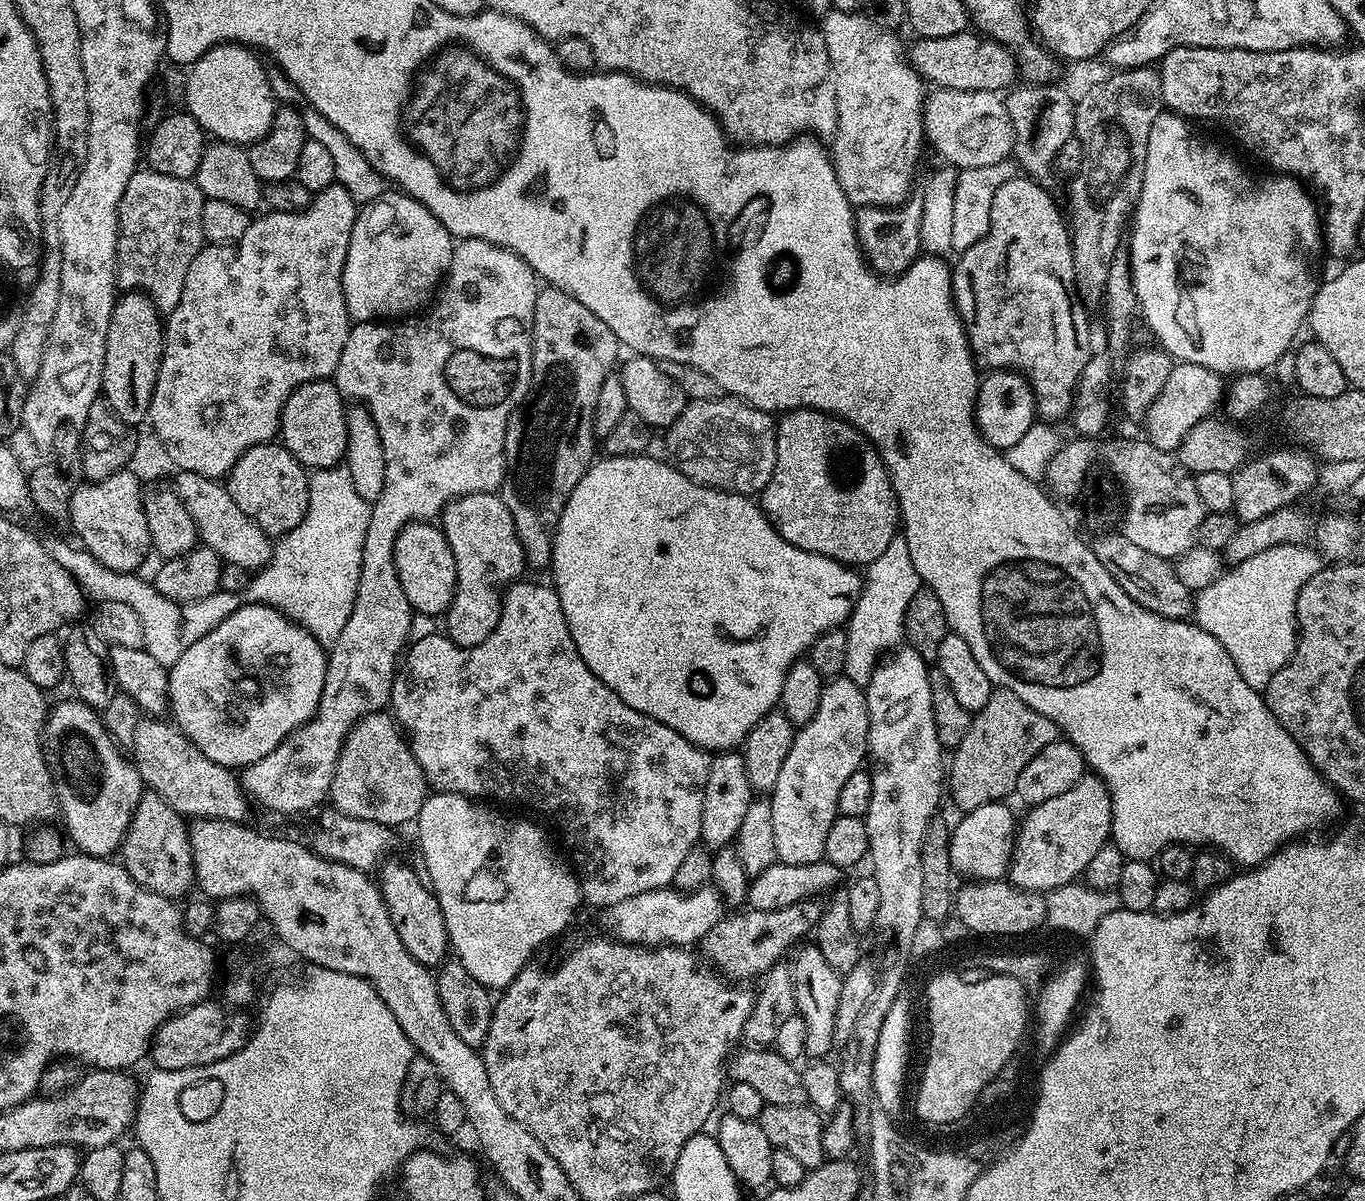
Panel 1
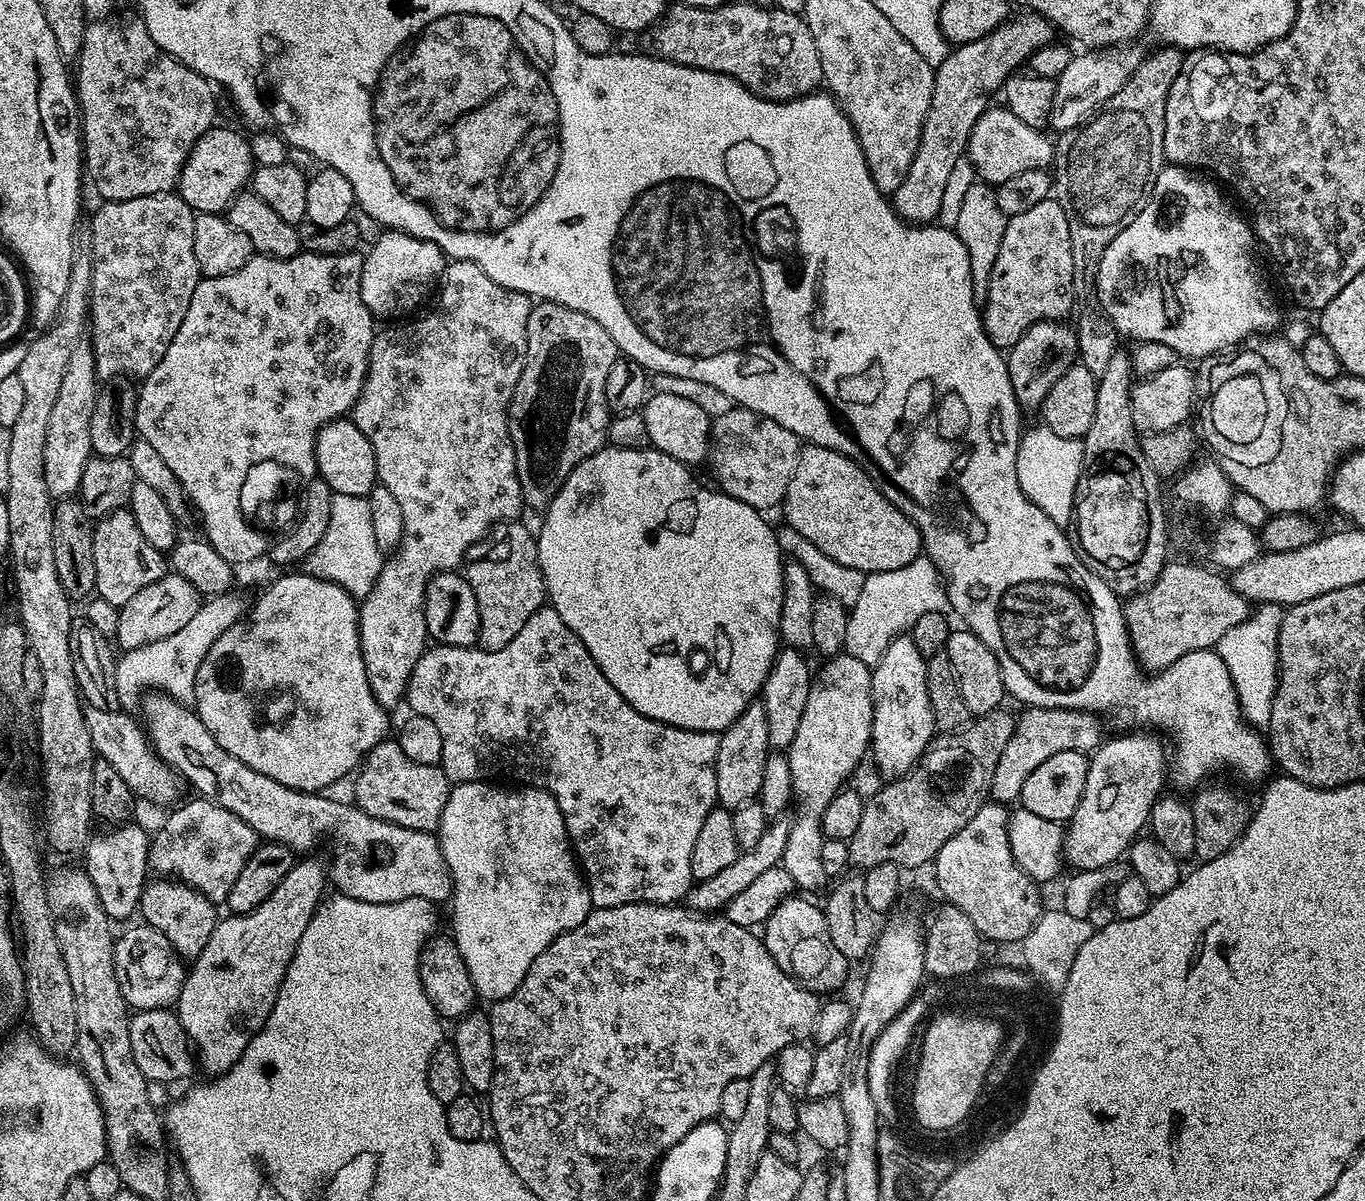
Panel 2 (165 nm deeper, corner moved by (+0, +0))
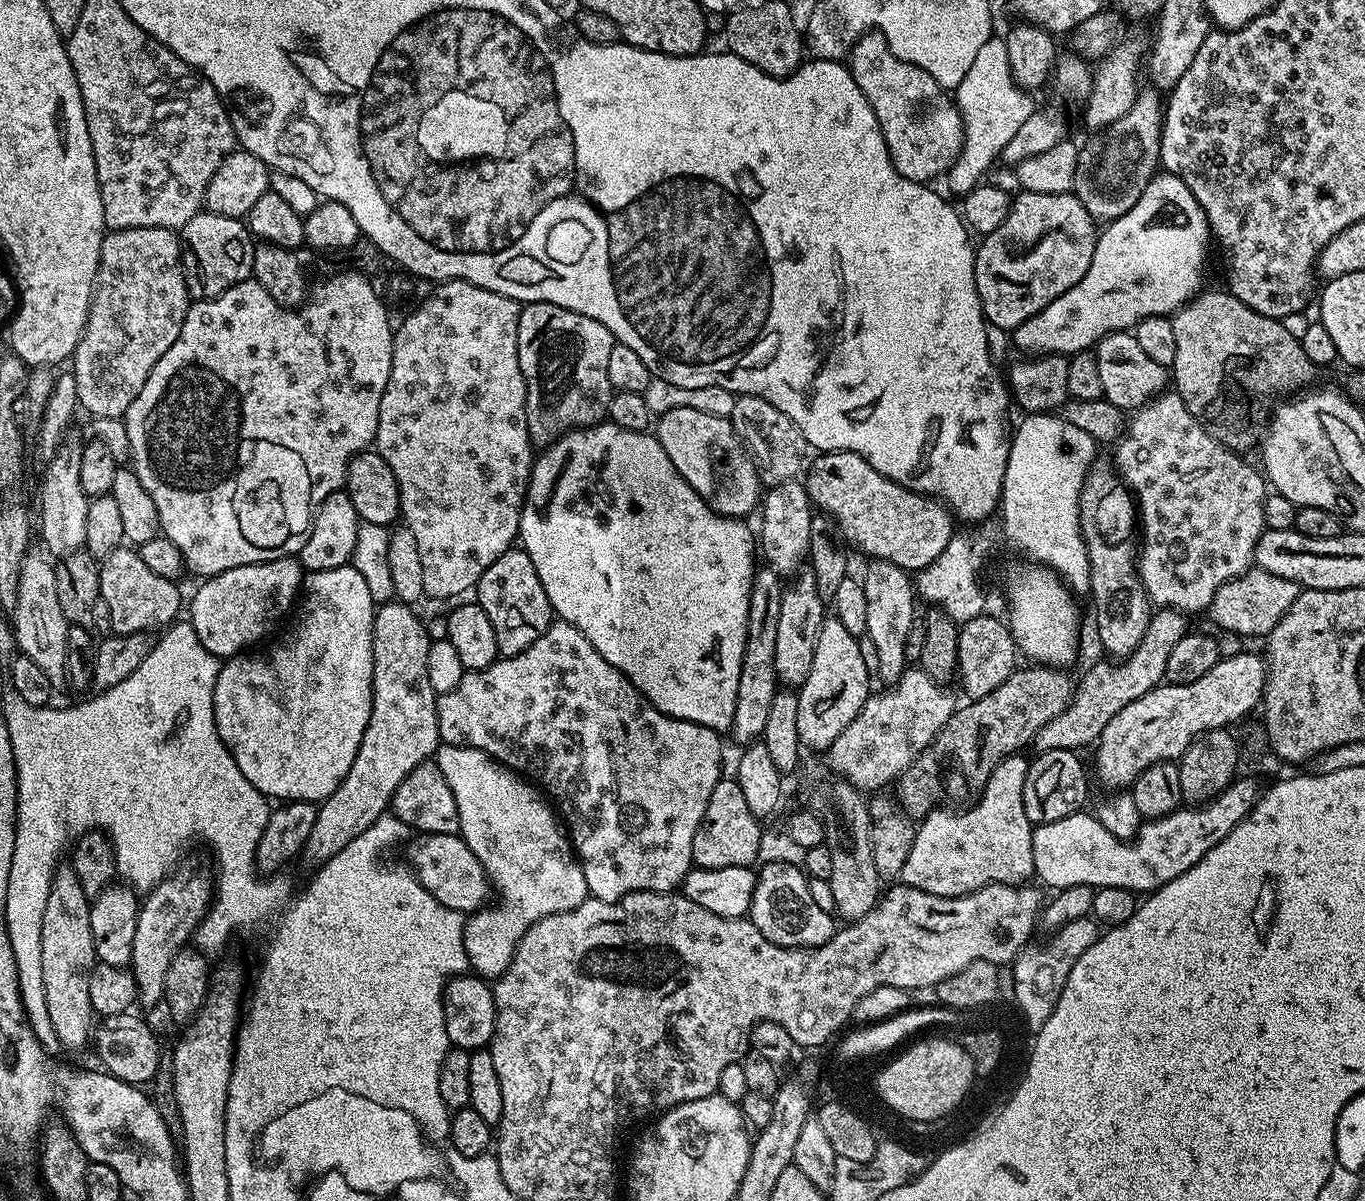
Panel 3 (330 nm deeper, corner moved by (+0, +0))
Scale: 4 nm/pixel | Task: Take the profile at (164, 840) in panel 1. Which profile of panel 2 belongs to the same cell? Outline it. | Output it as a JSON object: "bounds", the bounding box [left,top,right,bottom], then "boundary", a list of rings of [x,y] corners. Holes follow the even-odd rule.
{"bounds":[139,878,218,962],"boundary":[[[168,878],[154,880],[145,883],[144,893],[140,896],[139,915],[143,923],[160,930],[166,936],[177,957],[191,962],[198,954],[202,954],[202,946],[206,946],[206,942],[210,942],[210,934],[214,934],[218,923],[217,905],[189,884],[173,882]]]}

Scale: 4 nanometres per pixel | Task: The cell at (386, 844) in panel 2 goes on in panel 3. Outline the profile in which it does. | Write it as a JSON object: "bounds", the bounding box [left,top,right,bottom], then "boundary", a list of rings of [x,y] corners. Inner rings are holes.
{"bounds":[407,834,490,914],"boundary":[[[420,834],[407,845],[411,871],[442,906],[465,914],[475,914],[489,903],[490,881],[482,862],[474,856],[474,850],[458,834]],[[413,843],[413,844],[412,844]],[[412,844],[412,845],[411,845]],[[412,863],[412,864],[411,864]]]}

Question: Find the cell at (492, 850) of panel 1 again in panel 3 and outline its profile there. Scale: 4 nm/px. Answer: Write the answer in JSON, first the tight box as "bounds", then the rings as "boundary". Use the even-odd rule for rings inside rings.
{"bounds":[434,743,590,978],"boundary":[[[441,743],[440,747],[436,749],[434,762],[438,766],[438,770],[442,770],[442,778],[446,778],[446,783],[450,785],[450,790],[456,799],[458,818],[460,819],[460,831],[458,835],[466,842],[466,846],[470,846],[470,850],[474,850],[474,856],[482,862],[495,895],[496,892],[500,895],[500,901],[496,905],[493,903],[491,906],[485,906],[479,912],[469,915],[464,926],[464,945],[466,946],[471,971],[484,978],[498,978],[510,966],[510,962],[516,953],[516,947],[520,945],[520,939],[530,930],[530,926],[534,926],[534,922],[538,922],[550,914],[558,914],[562,910],[574,910],[574,906],[582,906],[582,902],[589,899],[590,893],[586,886],[586,874],[582,870],[579,860],[576,859],[576,854],[569,837],[566,835],[565,829],[562,827],[554,808],[554,813],[552,813],[551,806],[547,804],[549,801],[523,775],[501,766],[480,748],[471,748],[470,746],[454,746],[453,744]]]}

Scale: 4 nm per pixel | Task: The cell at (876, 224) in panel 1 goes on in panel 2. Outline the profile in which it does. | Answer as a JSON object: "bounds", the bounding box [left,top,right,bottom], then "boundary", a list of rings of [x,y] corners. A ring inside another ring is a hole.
{"bounds":[890,10,1054,225],"boundary":[[[1031,10],[1020,15],[1024,16],[1013,15],[1005,20],[990,34],[986,34],[986,38],[978,38],[969,44],[953,47],[948,56],[940,64],[935,65],[934,94],[930,98],[930,110],[922,126],[922,138],[918,142],[914,162],[910,162],[910,170],[902,186],[898,186],[898,190],[890,196],[892,207],[901,218],[908,221],[909,225],[930,224],[937,219],[942,208],[942,197],[945,196],[946,182],[949,181],[949,175],[958,159],[967,153],[968,139],[974,130],[976,119],[990,106],[991,100],[988,99],[1003,89],[1005,80],[1019,69],[1016,68],[1019,64],[1027,62],[1042,46],[1053,43],[1054,25],[1051,20]]]}

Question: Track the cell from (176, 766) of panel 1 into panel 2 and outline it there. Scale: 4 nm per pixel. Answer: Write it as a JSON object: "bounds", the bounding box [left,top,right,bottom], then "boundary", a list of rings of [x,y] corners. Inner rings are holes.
{"bounds":[84,707,181,805],"boundary":[[[85,707],[84,721],[86,730],[90,730],[95,755],[99,759],[110,762],[110,766],[114,766],[114,770],[118,770],[122,782],[126,782],[126,786],[130,786],[137,797],[145,796],[152,804],[175,805],[181,799],[181,777],[177,775],[171,765],[156,755],[141,725],[139,723],[136,725],[128,716],[131,715],[124,710],[107,712]]]}

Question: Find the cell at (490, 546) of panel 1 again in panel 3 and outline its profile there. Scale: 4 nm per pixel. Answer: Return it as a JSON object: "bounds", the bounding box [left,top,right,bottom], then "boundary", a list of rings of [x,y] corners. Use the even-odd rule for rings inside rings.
{"bounds":[474,546,554,656],"boundary":[[[513,546],[495,560],[476,583],[474,600],[486,610],[486,618],[496,628],[496,637],[500,647],[500,656],[522,654],[554,623],[554,613],[546,590],[534,570],[534,562],[525,554],[523,547]]]}

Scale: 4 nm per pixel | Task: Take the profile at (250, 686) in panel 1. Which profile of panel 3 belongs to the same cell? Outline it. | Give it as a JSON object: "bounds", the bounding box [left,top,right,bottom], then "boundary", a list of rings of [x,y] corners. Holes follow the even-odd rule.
{"bounds":[214,566,377,802],"boundary":[[[345,566],[307,573],[299,608],[300,621],[269,652],[252,650],[221,663],[218,682],[214,682],[214,722],[222,742],[238,762],[238,770],[263,796],[276,802],[323,802],[354,766],[354,754],[358,754],[366,722],[370,722],[372,627],[377,605],[366,578],[355,566]]]}

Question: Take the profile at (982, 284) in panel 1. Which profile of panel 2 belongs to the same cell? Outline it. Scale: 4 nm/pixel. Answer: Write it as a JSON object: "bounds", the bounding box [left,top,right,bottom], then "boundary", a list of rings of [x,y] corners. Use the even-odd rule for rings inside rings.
{"bounds":[982,198,1074,350],"boundary":[[[1049,198],[1038,202],[1036,206],[1031,206],[1030,210],[1009,215],[1007,219],[1008,225],[1002,237],[1001,250],[998,251],[990,273],[989,298],[982,309],[986,334],[990,342],[994,342],[994,346],[1001,350],[1013,348],[1018,338],[1022,338],[1022,334],[1026,334],[1026,330],[1038,322],[1063,321],[1064,315],[1072,308],[1072,296],[1074,297],[1074,254],[1070,254],[1070,226],[1056,199]]]}

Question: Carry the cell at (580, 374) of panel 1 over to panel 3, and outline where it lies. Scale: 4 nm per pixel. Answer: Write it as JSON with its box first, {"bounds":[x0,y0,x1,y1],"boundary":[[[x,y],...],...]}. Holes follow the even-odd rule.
{"bounds":[518,303,614,450],"boundary":[[[538,303],[524,304],[520,310],[518,318],[518,366],[522,366],[522,374],[526,382],[526,426],[528,427],[528,437],[532,439],[533,445],[537,449],[543,450],[554,441],[565,436],[567,432],[574,428],[589,428],[592,424],[599,424],[608,415],[608,407],[612,401],[614,391],[610,382],[610,374],[606,374],[606,365],[609,364],[610,350],[614,341],[610,330],[602,322],[594,322],[594,318],[586,318],[586,314],[578,314],[574,310],[566,310],[562,306],[553,304]]]}

